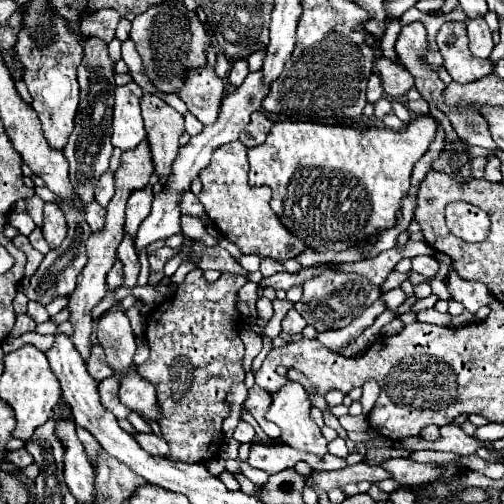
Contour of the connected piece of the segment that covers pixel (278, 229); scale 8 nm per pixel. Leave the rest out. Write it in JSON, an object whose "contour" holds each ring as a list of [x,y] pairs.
{"contour":[[[241,141],[221,145],[213,153],[211,165],[201,173],[203,189],[199,193],[199,201],[205,205],[211,223],[215,223],[219,233],[233,241],[243,255],[257,255],[261,259],[271,257],[281,263],[301,255],[307,249],[307,245],[301,239],[297,239],[269,207],[271,189],[251,187],[247,183],[247,173],[247,147]]]}

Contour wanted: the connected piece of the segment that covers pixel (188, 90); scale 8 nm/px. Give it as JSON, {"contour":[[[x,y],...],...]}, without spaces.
{"contour":[[[211,65],[195,67],[185,73],[185,85],[179,89],[179,97],[203,125],[217,121],[219,105],[223,99],[223,81],[217,77]]]}

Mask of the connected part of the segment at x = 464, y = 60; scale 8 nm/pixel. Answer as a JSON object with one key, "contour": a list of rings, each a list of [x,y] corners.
{"contour":[[[445,23],[437,33],[437,45],[443,55],[443,65],[457,83],[471,83],[493,73],[491,59],[479,59],[469,51],[465,23]]]}

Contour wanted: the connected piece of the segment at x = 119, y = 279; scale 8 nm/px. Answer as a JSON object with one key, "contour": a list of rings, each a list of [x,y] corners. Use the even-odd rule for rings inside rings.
{"contour":[[[117,259],[113,269],[107,273],[107,285],[109,287],[121,287],[123,283],[123,263]]]}

